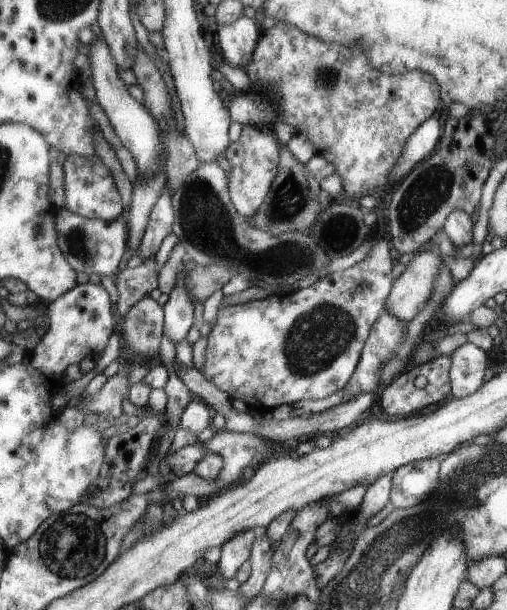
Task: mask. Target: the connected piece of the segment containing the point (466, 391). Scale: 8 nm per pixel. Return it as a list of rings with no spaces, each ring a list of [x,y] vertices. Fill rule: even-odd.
[[[466,342],[458,346],[449,358],[452,398],[461,399],[476,392],[484,382],[487,352],[472,342]]]

